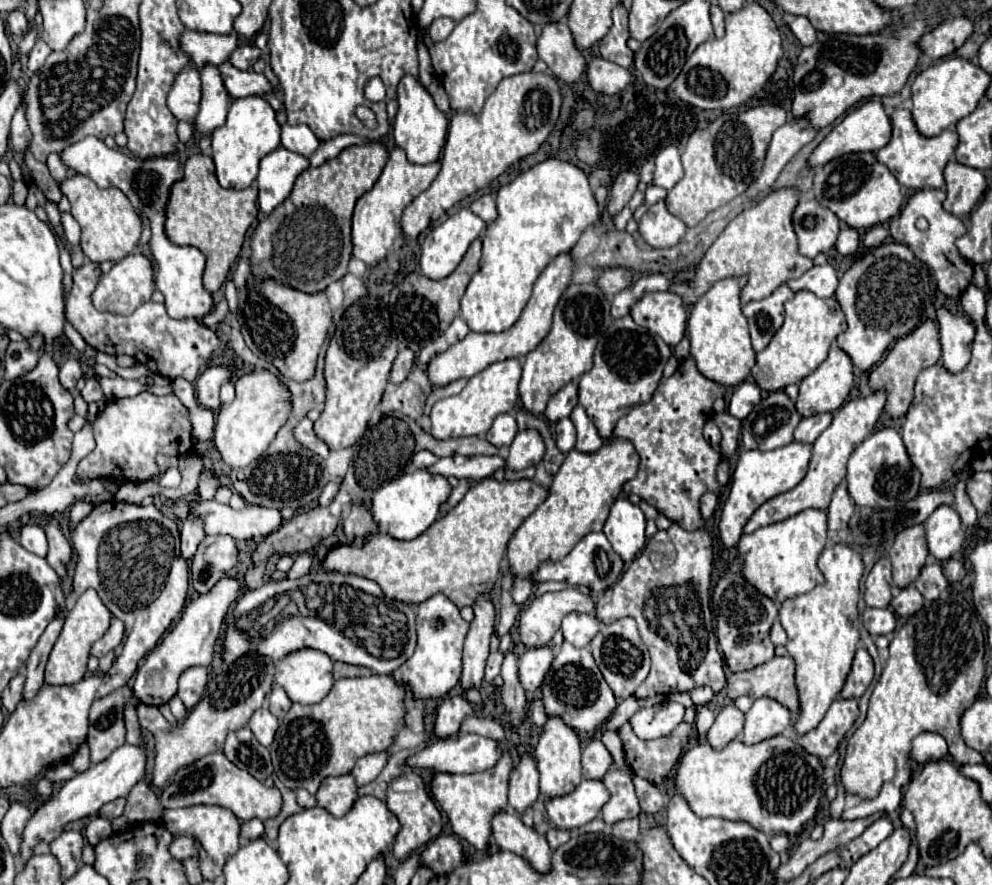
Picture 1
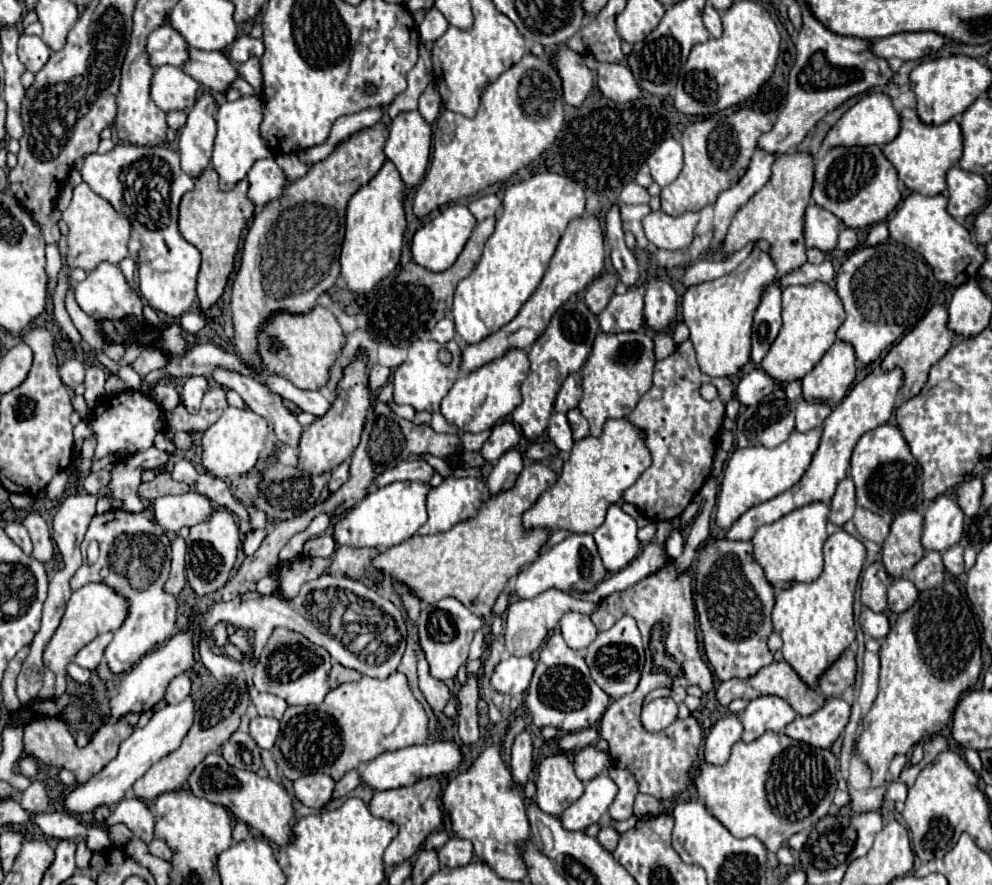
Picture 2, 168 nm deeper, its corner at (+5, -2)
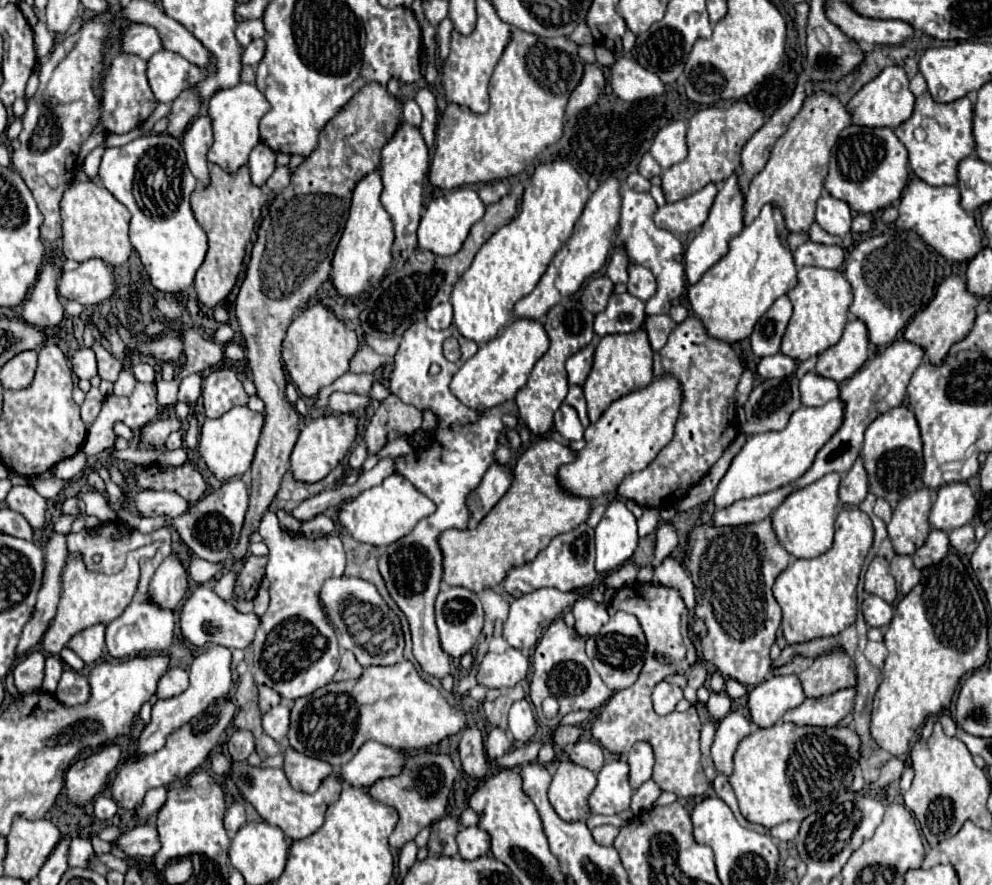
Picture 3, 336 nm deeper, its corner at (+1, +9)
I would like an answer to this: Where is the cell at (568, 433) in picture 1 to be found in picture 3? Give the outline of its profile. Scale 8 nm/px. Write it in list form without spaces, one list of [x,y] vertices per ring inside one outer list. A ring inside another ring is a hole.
[[[563,402],[561,408],[555,412],[555,430],[569,442],[581,440],[583,438],[583,424],[579,422],[577,410]]]

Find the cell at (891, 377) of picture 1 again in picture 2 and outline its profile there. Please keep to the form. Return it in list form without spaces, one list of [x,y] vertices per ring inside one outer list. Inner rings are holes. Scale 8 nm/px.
[[[941,305],[933,307],[933,309],[931,309],[899,343],[895,343],[895,345],[889,349],[889,353],[883,357],[883,361],[881,361],[881,369],[883,369],[883,371],[891,371],[891,369],[895,369],[895,367],[903,371],[903,387],[901,387],[903,399],[911,399],[911,397],[919,395],[921,387],[925,385],[929,367],[931,367],[933,363],[937,363],[937,361],[949,351],[949,347],[953,345],[955,335],[953,335],[953,331],[949,331],[949,329],[945,327],[945,323],[947,323],[947,311],[945,311],[945,307],[941,307]]]

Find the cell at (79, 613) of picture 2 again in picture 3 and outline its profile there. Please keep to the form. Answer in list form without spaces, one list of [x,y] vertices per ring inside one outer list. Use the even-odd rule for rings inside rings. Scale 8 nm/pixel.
[[[69,554],[61,574],[61,600],[57,606],[57,614],[51,620],[49,630],[43,636],[43,648],[49,654],[59,654],[61,648],[75,636],[77,632],[93,626],[93,624],[109,624],[131,604],[139,582],[139,569],[117,574],[89,572],[83,558],[79,554]]]

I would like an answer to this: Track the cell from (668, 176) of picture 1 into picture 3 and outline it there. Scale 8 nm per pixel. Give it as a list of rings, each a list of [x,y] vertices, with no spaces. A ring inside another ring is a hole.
[[[683,120],[671,122],[665,128],[661,128],[653,140],[653,146],[649,154],[657,160],[657,164],[665,170],[677,162],[681,162],[687,156],[687,144],[685,144],[685,132],[687,126]]]

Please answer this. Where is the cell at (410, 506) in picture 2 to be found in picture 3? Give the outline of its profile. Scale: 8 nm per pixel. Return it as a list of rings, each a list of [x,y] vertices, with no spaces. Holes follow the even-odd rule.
[[[401,474],[387,476],[379,486],[373,486],[365,492],[361,492],[357,498],[343,504],[339,512],[339,522],[351,532],[351,536],[357,542],[371,544],[371,546],[389,546],[391,542],[407,536],[415,524],[433,514],[433,502],[417,492],[409,480],[405,480]]]

